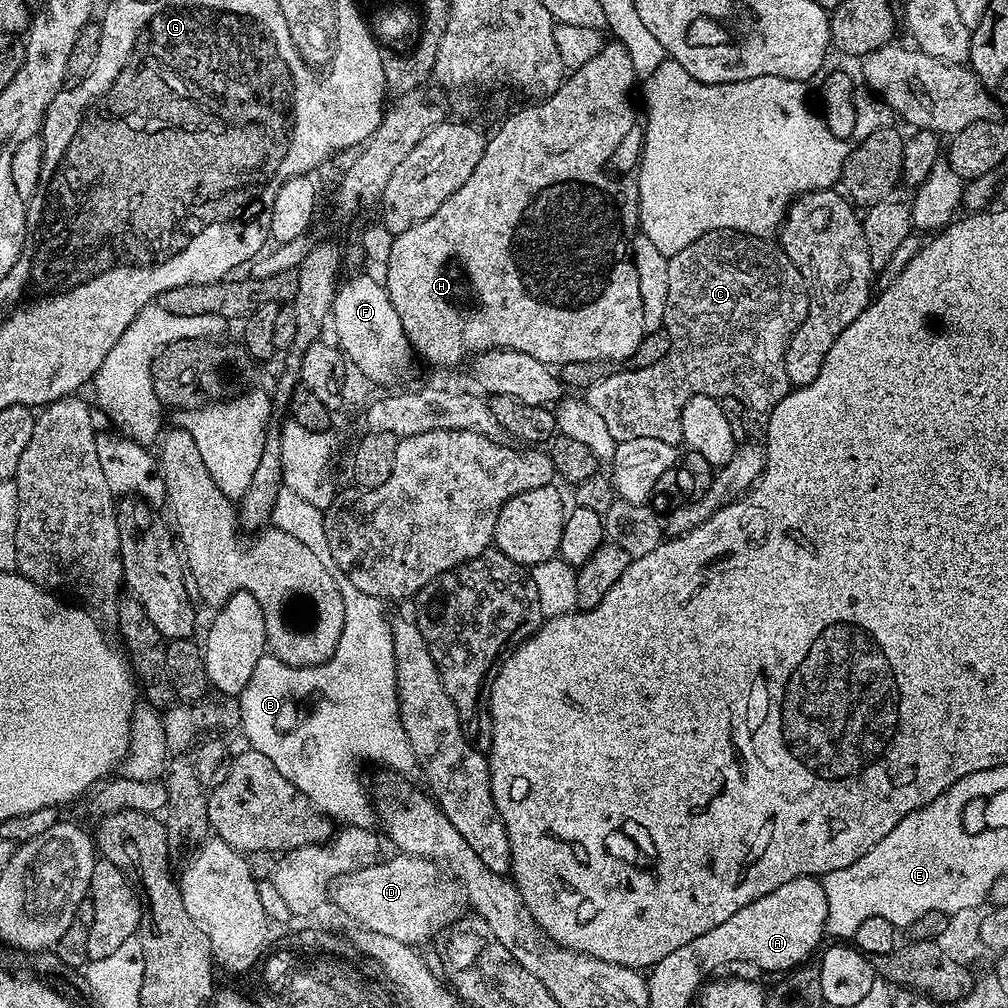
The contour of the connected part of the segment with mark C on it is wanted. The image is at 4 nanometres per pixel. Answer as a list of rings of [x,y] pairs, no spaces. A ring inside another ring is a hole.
[[[707,232],[702,234],[686,250],[678,250],[678,254],[668,257],[668,269],[670,270],[670,290],[666,290],[666,314],[664,319],[668,322],[668,328],[671,328],[673,349],[670,362],[663,362],[651,368],[651,371],[636,372],[636,375],[616,376],[615,379],[606,380],[602,376],[594,379],[592,385],[588,388],[586,399],[588,405],[594,410],[598,410],[599,416],[606,421],[606,427],[610,429],[610,434],[614,434],[617,442],[632,438],[658,438],[659,441],[679,445],[684,439],[682,434],[682,410],[686,402],[695,396],[714,396],[723,398],[733,396],[738,398],[745,406],[745,409],[761,414],[771,412],[778,402],[790,391],[786,366],[784,365],[784,355],[788,349],[790,338],[802,326],[802,322],[808,313],[808,287],[794,262],[784,253],[784,249],[777,246],[771,239],[762,236],[747,236],[744,232]]]

